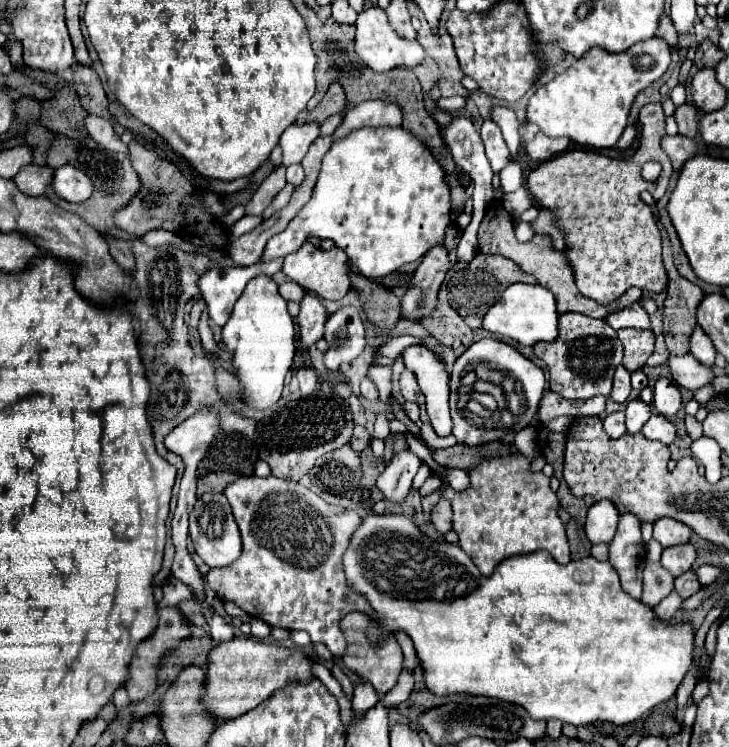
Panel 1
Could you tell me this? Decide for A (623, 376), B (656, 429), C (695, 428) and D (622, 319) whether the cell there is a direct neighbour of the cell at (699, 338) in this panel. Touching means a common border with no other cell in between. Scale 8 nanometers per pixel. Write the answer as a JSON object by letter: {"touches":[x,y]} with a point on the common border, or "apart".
{"A":"apart","B":"apart","C":"apart","D":"apart"}

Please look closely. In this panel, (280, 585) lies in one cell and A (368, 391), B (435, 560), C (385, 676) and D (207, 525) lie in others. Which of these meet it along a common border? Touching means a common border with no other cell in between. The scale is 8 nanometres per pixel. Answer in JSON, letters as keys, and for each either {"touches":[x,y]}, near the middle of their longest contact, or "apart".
{"A":"apart","B":{"touches":[345,574]},"C":{"touches":[343,631]},"D":{"touches":[238,530]}}

